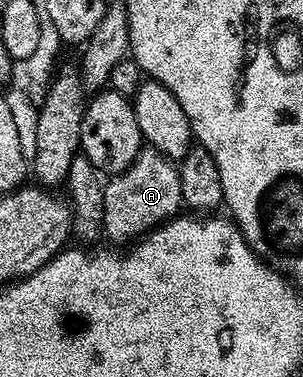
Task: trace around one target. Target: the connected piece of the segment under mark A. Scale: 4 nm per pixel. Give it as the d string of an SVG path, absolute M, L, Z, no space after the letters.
M141 149L139 156L121 174L111 175L104 183L103 237L108 237L112 244L139 240L157 226L164 225L169 218L177 217L183 206L177 163L154 149Z

